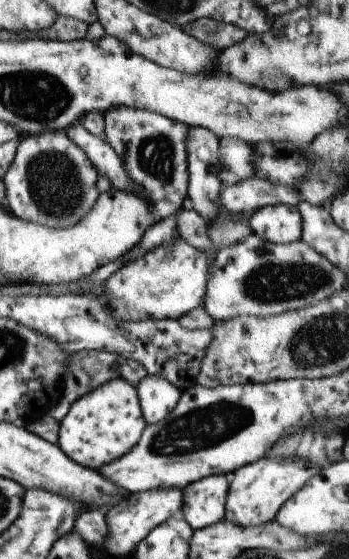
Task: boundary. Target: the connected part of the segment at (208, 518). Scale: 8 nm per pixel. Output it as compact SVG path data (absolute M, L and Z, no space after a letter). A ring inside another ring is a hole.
M230 475L204 477L183 490L183 515L194 531L225 519Z

